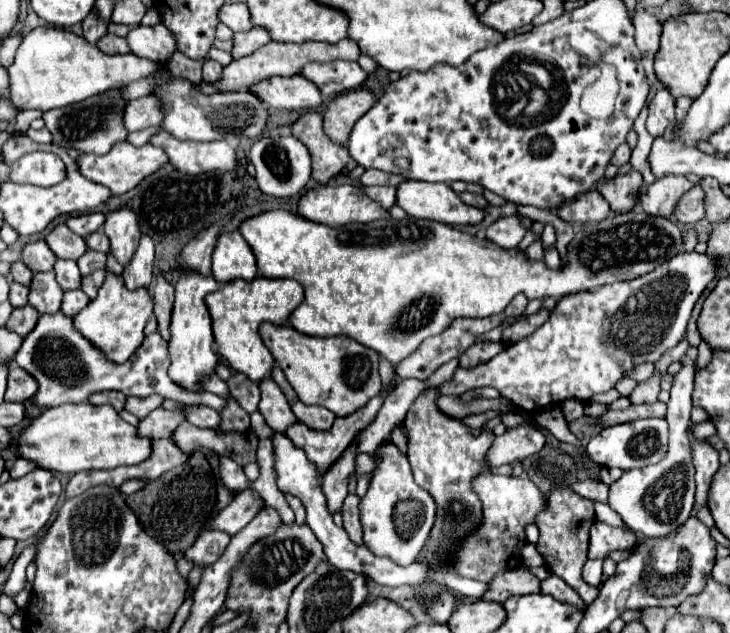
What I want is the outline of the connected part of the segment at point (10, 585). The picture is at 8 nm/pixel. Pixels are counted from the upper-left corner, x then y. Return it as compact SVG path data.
M33 542L33 544L29 544L29 546L21 552L21 556L15 560L13 572L11 572L11 576L9 576L7 584L5 584L5 590L3 590L7 596L13 596L13 594L17 594L19 590L23 590L23 584L25 584L25 568L27 568L27 564L33 560L35 554L37 554L37 544Z

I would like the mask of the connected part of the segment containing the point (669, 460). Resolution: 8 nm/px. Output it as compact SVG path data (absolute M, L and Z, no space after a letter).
M691 346L687 350L687 354L679 360L681 362L681 370L673 376L673 386L671 386L671 400L667 402L667 416L665 420L669 422L669 450L663 456L663 460L659 460L653 466L645 466L645 468L635 468L635 470L627 470L621 480L617 480L611 486L609 492L609 506L621 516L623 524L627 528L631 528L637 536L661 536L667 534L675 528L679 528L679 524L683 524L693 508L695 502L695 466L693 466L693 458L691 458L691 438L687 434L689 430L689 414L691 414L691 392L693 392L693 376L697 370L697 348Z

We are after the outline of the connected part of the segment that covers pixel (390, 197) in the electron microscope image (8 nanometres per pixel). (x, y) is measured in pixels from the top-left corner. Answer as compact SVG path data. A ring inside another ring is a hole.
M367 186L367 188L363 188L363 192L371 200L379 202L385 210L395 204L395 188L393 186Z

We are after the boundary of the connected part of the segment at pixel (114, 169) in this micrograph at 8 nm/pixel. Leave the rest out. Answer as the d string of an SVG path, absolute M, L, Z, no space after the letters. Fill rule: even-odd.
M119 142L111 148L109 154L105 156L95 156L95 154L79 154L77 156L77 166L79 172L91 180L97 182L105 188L111 190L111 194L125 194L131 188L135 188L143 178L147 178L149 174L153 174L155 170L159 170L163 164L167 164L167 154L161 148L155 148L151 144L145 144L141 148L131 146L129 142Z

